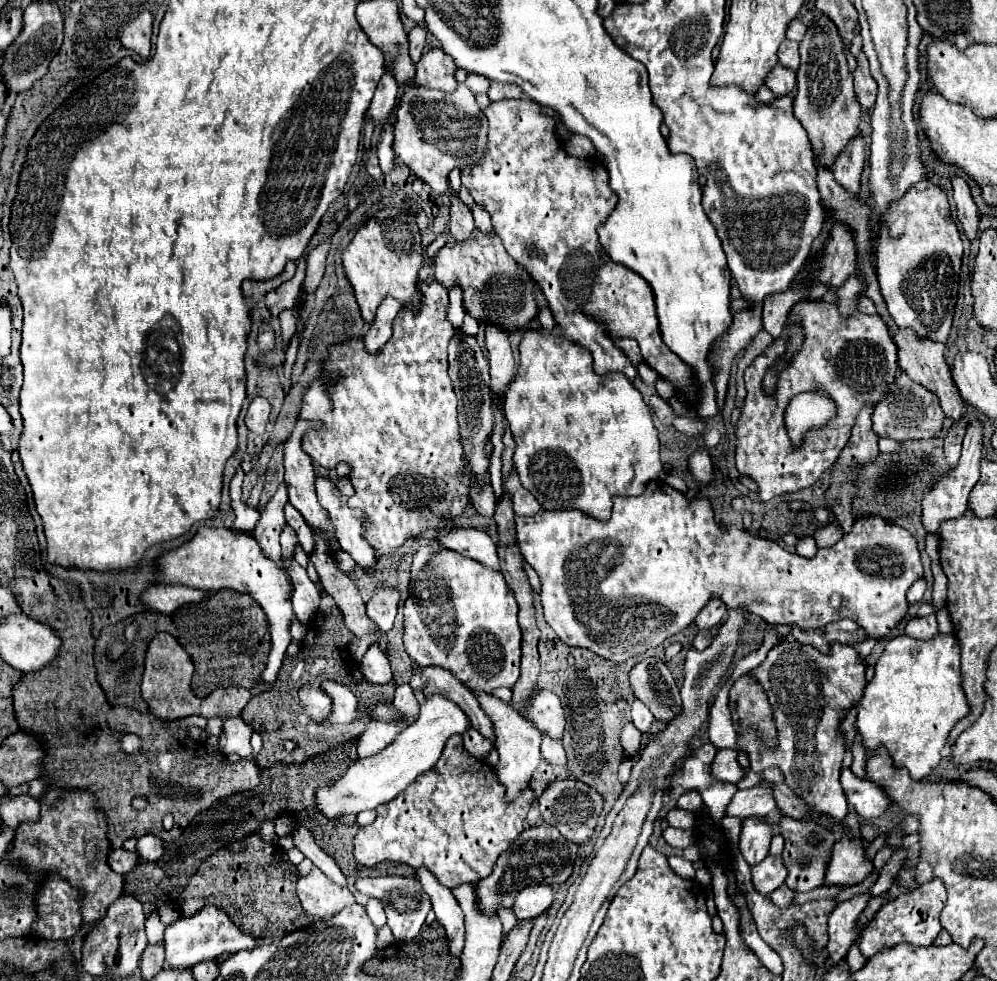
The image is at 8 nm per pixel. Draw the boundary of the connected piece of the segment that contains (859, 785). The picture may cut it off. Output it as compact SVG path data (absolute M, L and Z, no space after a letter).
M849 768L841 770L841 786L849 804L857 810L861 818L879 818L893 804L893 800L883 792L883 788L879 788L875 782L859 780Z

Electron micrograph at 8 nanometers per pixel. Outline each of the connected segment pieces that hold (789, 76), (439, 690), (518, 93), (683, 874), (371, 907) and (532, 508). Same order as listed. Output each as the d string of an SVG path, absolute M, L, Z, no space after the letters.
M779 62L775 64L775 68L769 72L769 76L765 78L765 86L775 94L775 96L783 96L789 92L795 92L795 72L789 68L783 68Z
M413 664L413 674L411 674L409 684L411 684L411 688L423 688L425 696L439 694L439 696L445 696L447 700L459 704L459 708L463 708L463 712L467 712L471 724L483 736L487 736L491 742L495 740L491 720L479 708L475 694L471 690L467 690L461 684L461 680L455 680L455 676L451 676L451 672L447 672L445 668L435 668L435 666L419 668L417 664Z
M491 82L487 96L495 102L495 100L511 100L511 98L521 98L523 90L517 84L495 84Z
M672 855L668 857L668 862L675 874L681 878L694 879L696 870L690 861L680 856Z
M369 900L369 904L367 904L367 914L369 914L369 918L371 918L371 922L377 926L377 928L383 928L385 924L387 924L387 920L385 920L385 908L383 908L383 904L379 904L377 900Z
M511 474L507 480L505 480L505 488L509 490L509 494L513 496L513 510L517 516L535 516L541 506L539 502L533 498L531 492L527 492L521 484L519 484L519 478L517 474Z

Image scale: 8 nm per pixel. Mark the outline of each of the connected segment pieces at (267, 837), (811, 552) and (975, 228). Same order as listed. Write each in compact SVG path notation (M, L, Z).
M263 822L261 828L257 830L257 834L261 834L261 840L265 840L265 842L269 842L269 844L277 844L277 842L279 842L279 836L277 836L277 832L275 832L273 822Z
M811 536L799 538L799 542L797 542L797 546L795 546L795 552L797 552L799 556L803 556L803 558L811 558L811 556L815 556L815 552L817 552L815 540L813 540Z
M955 176L953 178L953 198L955 198L955 204L957 204L957 218L963 226L963 232L967 234L969 242L973 242L979 234L979 214L977 214L977 206L971 198L971 192L969 192L969 186L963 178Z

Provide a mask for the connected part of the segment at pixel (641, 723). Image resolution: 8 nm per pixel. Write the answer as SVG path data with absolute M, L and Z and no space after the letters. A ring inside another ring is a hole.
M635 700L635 702L633 702L633 710L631 710L631 720L633 720L633 724L635 724L643 734L649 734L651 724L653 724L655 718L651 716L649 708L645 708L639 700Z

